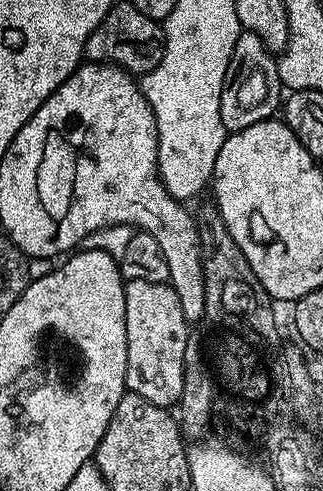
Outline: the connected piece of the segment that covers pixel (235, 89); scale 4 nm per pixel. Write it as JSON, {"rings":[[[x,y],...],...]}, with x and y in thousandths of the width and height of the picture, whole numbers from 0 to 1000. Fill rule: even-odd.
{"rings":[[[762,63],[740,71],[721,90],[715,84],[706,138],[690,141],[693,175],[681,181],[681,255],[697,271],[768,265],[786,248],[845,242],[873,212],[873,149],[858,116],[811,94],[811,77]]]}

